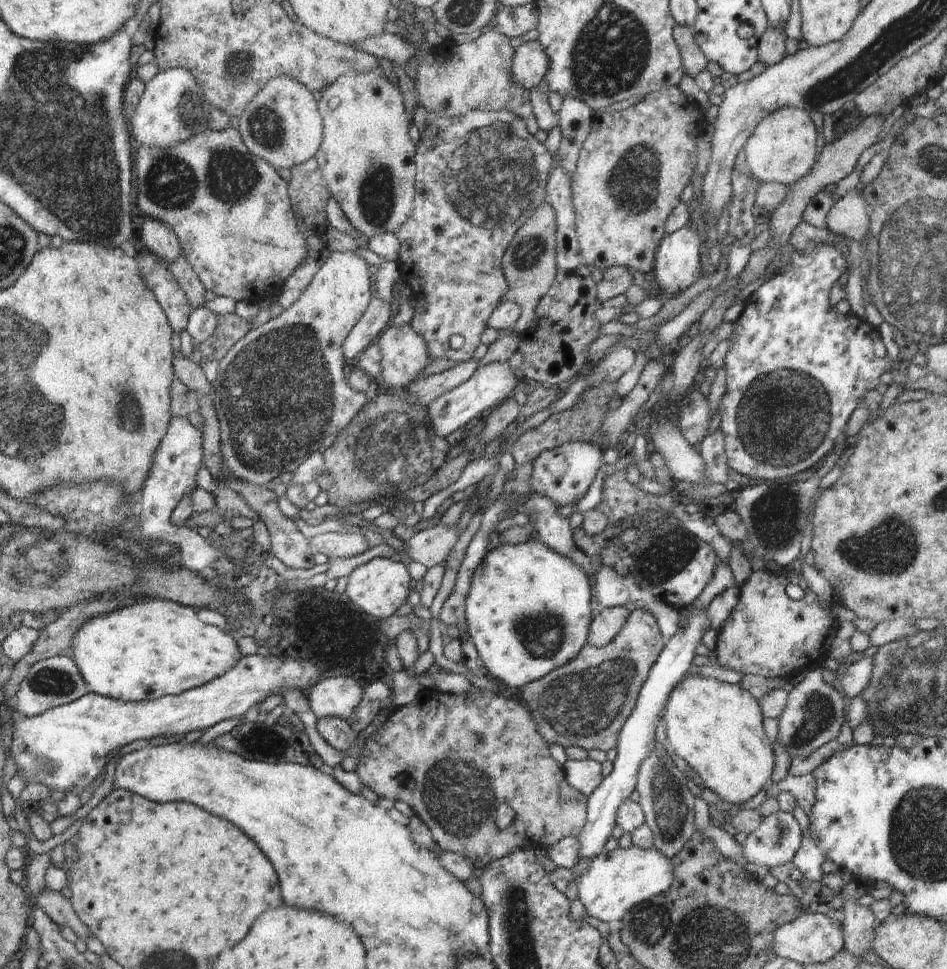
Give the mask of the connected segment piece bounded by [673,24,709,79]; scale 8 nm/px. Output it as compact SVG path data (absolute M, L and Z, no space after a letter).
M674 24L673 37L681 54L683 72L694 79L697 74L706 69L709 60L696 44L688 27Z

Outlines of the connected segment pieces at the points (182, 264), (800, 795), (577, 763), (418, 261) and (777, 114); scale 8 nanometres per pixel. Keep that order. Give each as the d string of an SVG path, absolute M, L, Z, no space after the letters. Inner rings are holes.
M181 252L178 258L175 258L167 265L170 272L174 275L178 286L185 292L193 310L202 308L203 303L206 303L204 298L206 290L187 258Z
M812 773L797 777L787 776L780 782L773 783L766 792L766 798L777 797L782 791L788 791L796 799L797 806L809 815L815 801L815 778Z
M590 757L581 760L567 759L561 767L568 784L586 798L600 786L605 777L602 775L602 765Z
M474 109L457 117L443 117L442 115L430 115L428 113L426 130L420 134L421 137L415 148L417 173L415 174L414 208L409 219L395 234L400 243L399 255L396 262L400 266L401 279L412 289L412 298L416 300L416 305L413 308L414 316L410 322L411 327L426 339L431 360L450 358L450 360L465 363L473 358L474 351L481 343L480 335L488 327L488 319L492 312L494 312L494 309L500 304L500 298L504 294L508 294L509 286L502 272L502 257L505 250L510 246L520 224L524 224L524 221L528 220L535 213L539 204L544 204L546 200L545 185L548 184L550 170L555 167L554 156L548 152L545 143L536 140L536 135L528 132L525 120L516 116L508 109L488 112ZM454 334L458 334L458 336L464 338L464 345L457 350L453 350L450 347L450 336L454 336Z
M783 108L770 113L756 125L746 141L745 164L755 179L762 183L791 185L805 177L819 157L816 149L816 127L810 114L802 109Z

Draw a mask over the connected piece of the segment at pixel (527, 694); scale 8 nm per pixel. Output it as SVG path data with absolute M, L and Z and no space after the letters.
M634 609L612 642L603 647L586 643L567 665L525 684L520 694L542 738L565 749L580 746L612 754L622 725L632 714L639 690L665 644L654 616L644 609Z

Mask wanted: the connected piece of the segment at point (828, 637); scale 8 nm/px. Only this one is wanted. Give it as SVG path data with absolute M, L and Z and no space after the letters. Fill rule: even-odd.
M783 567L781 570L772 571L767 568L752 571L741 587L739 587L739 599L736 606L730 612L730 616L722 623L717 635L716 645L711 653L716 655L718 665L722 668L732 668L744 675L760 675L769 679L791 679L800 670L808 672L808 669L820 667L828 656L831 642L836 638L839 623L832 615L830 602L820 600L798 573L792 576ZM800 584L804 590L804 597L793 600L786 593L786 585Z

